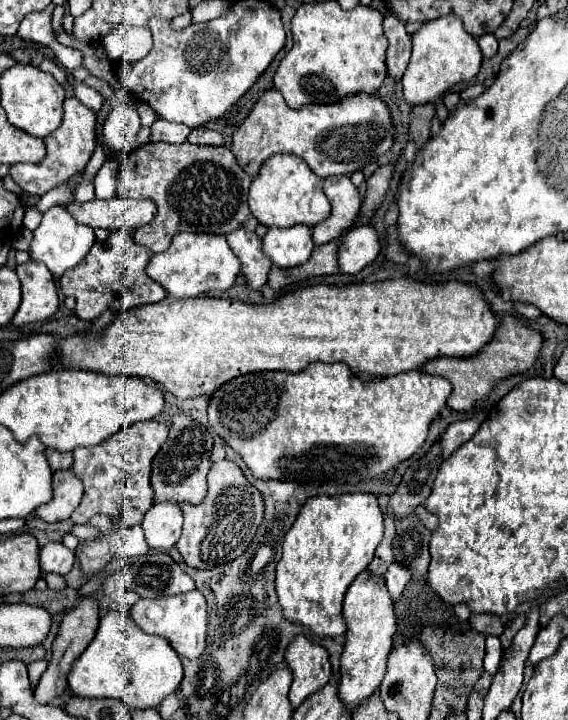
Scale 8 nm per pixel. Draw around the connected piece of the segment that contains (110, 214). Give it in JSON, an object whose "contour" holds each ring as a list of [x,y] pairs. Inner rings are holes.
{"contour":[[[112,197],[108,201],[88,201],[88,203],[70,203],[66,211],[82,225],[92,229],[108,231],[128,231],[148,225],[156,215],[156,205],[152,201],[136,201],[124,197]]]}

